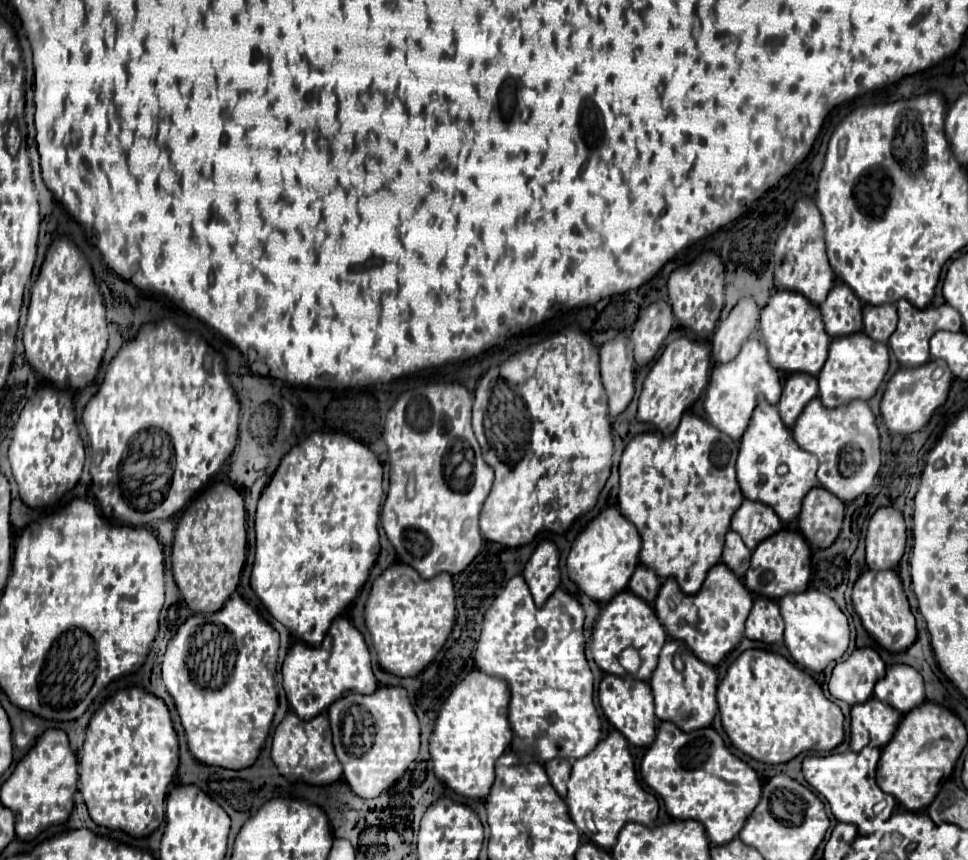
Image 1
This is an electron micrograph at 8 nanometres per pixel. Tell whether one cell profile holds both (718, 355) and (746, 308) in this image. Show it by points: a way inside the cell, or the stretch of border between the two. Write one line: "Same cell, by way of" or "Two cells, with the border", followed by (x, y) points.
Same cell, by way of (720, 355)

